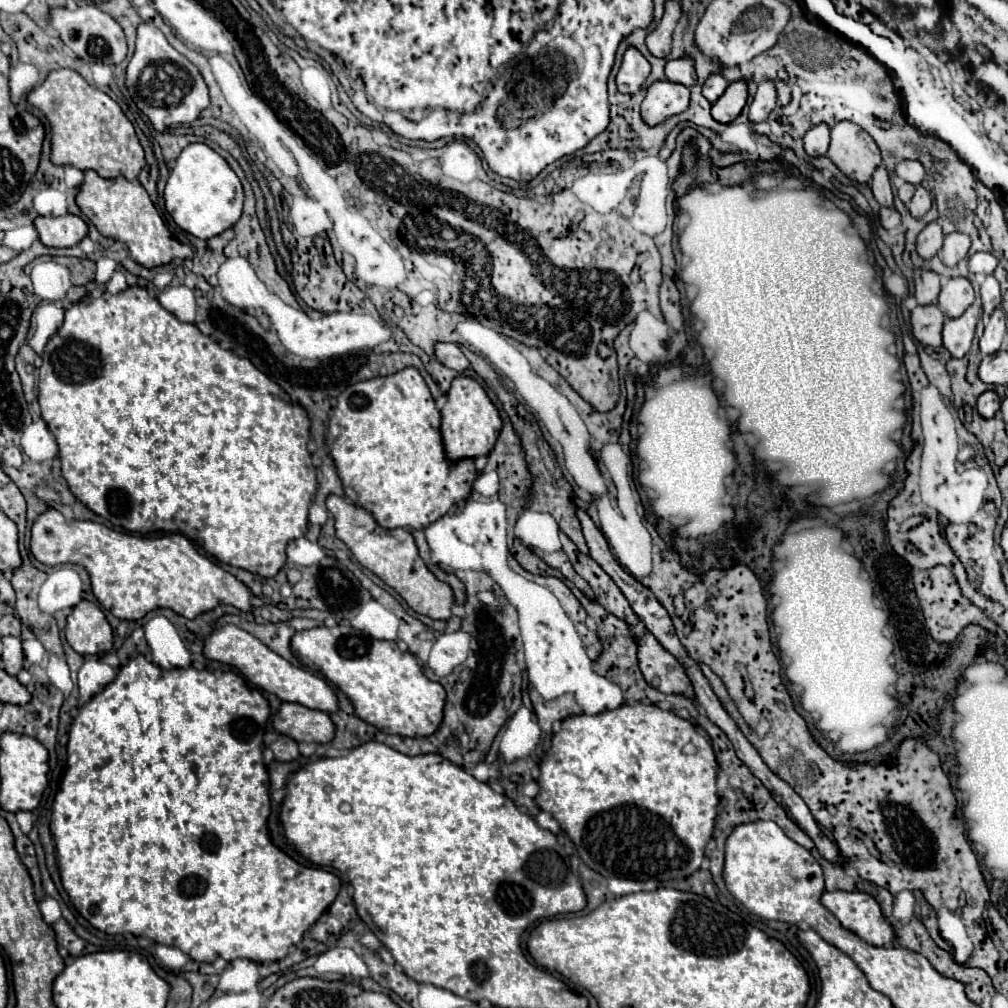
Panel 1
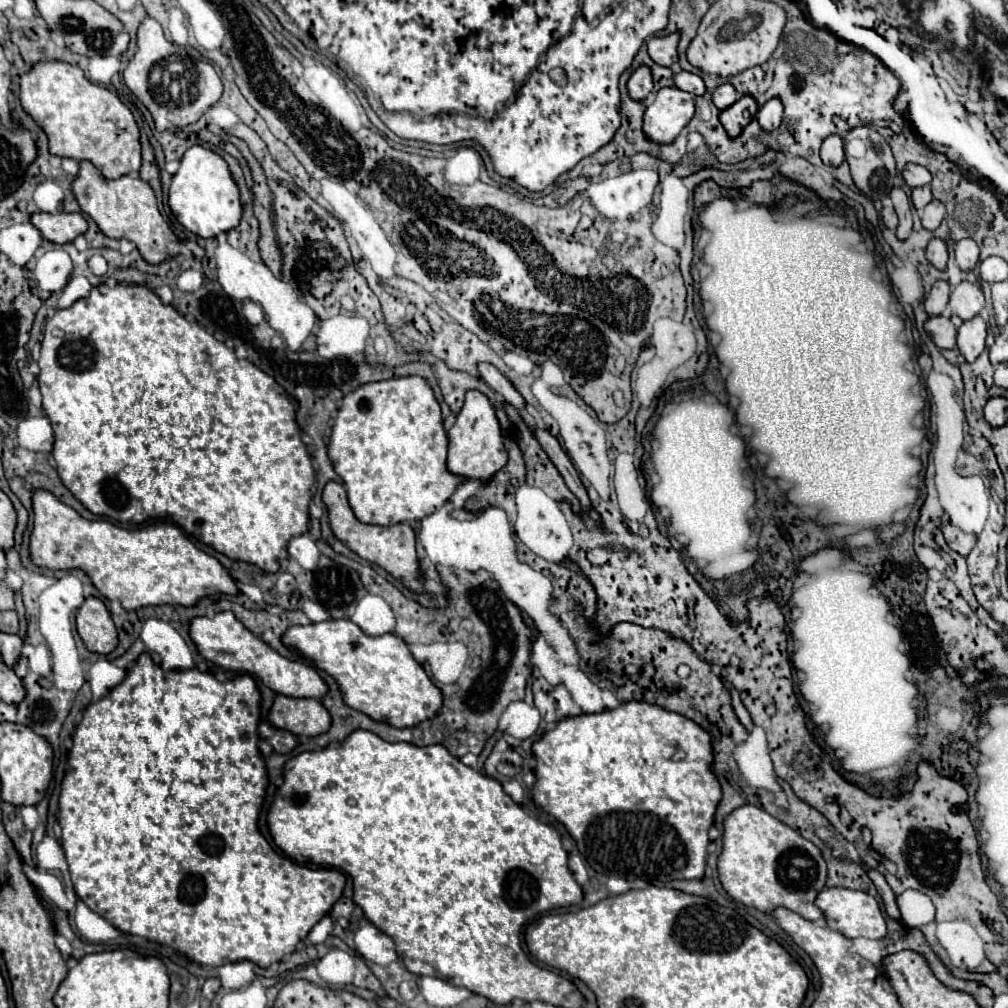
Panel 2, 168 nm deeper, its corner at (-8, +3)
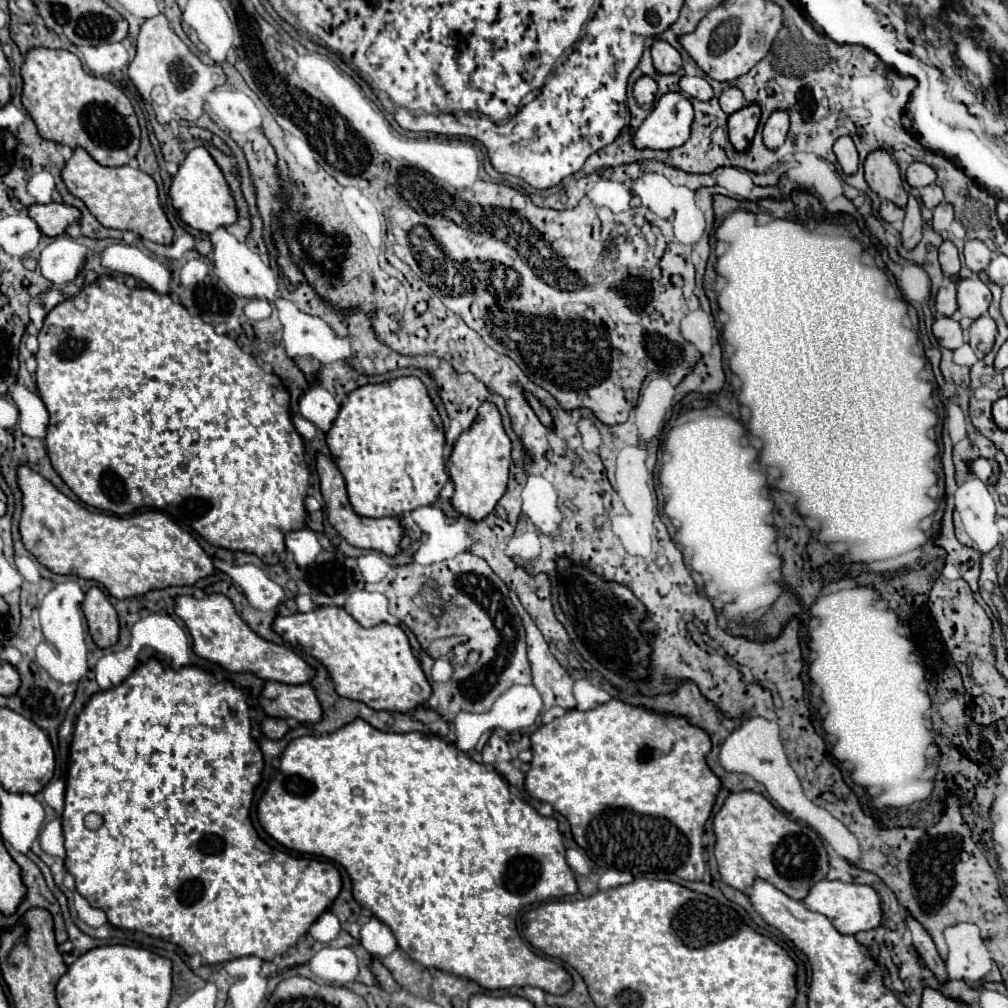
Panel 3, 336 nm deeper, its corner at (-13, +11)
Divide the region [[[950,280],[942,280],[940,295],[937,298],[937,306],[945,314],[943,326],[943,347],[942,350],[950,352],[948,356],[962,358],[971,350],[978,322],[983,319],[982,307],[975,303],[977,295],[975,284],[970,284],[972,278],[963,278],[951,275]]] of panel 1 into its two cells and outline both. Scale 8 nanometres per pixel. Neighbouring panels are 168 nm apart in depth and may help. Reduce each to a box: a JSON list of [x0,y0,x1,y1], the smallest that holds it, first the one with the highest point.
[[937,275,977,318],[942,303,982,358]]

